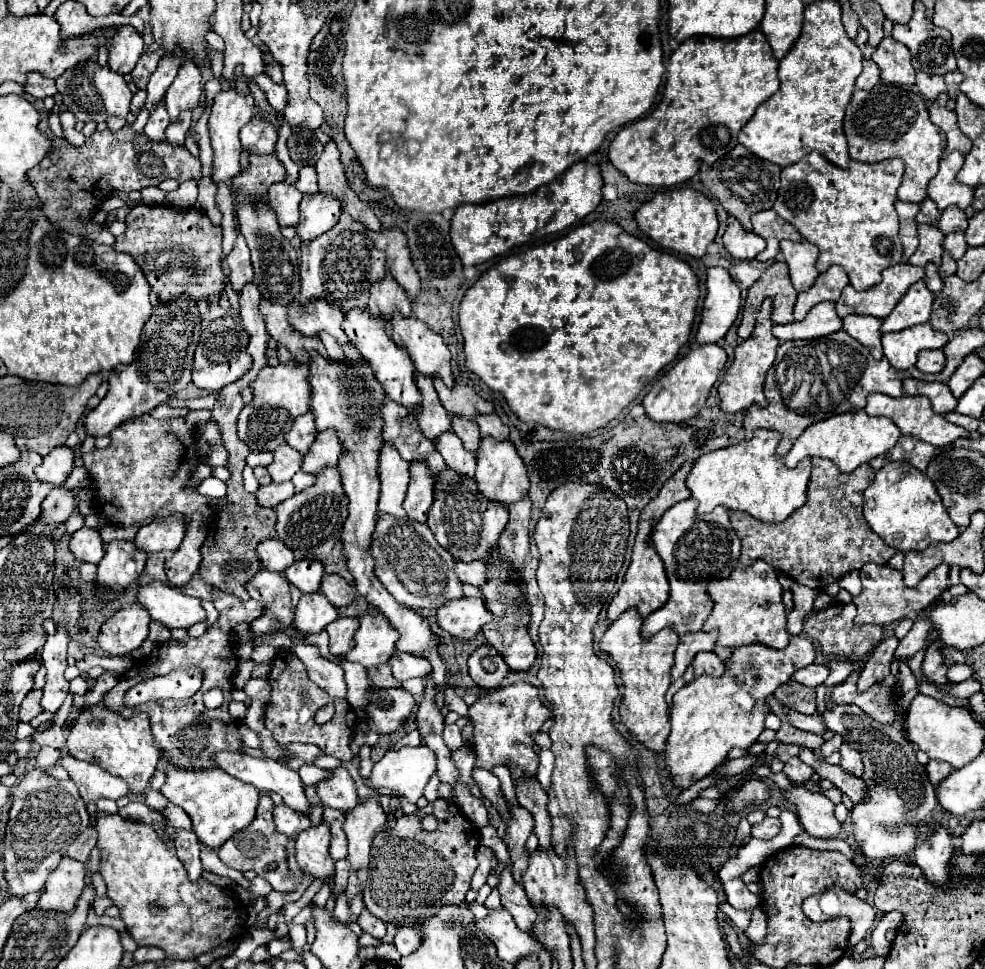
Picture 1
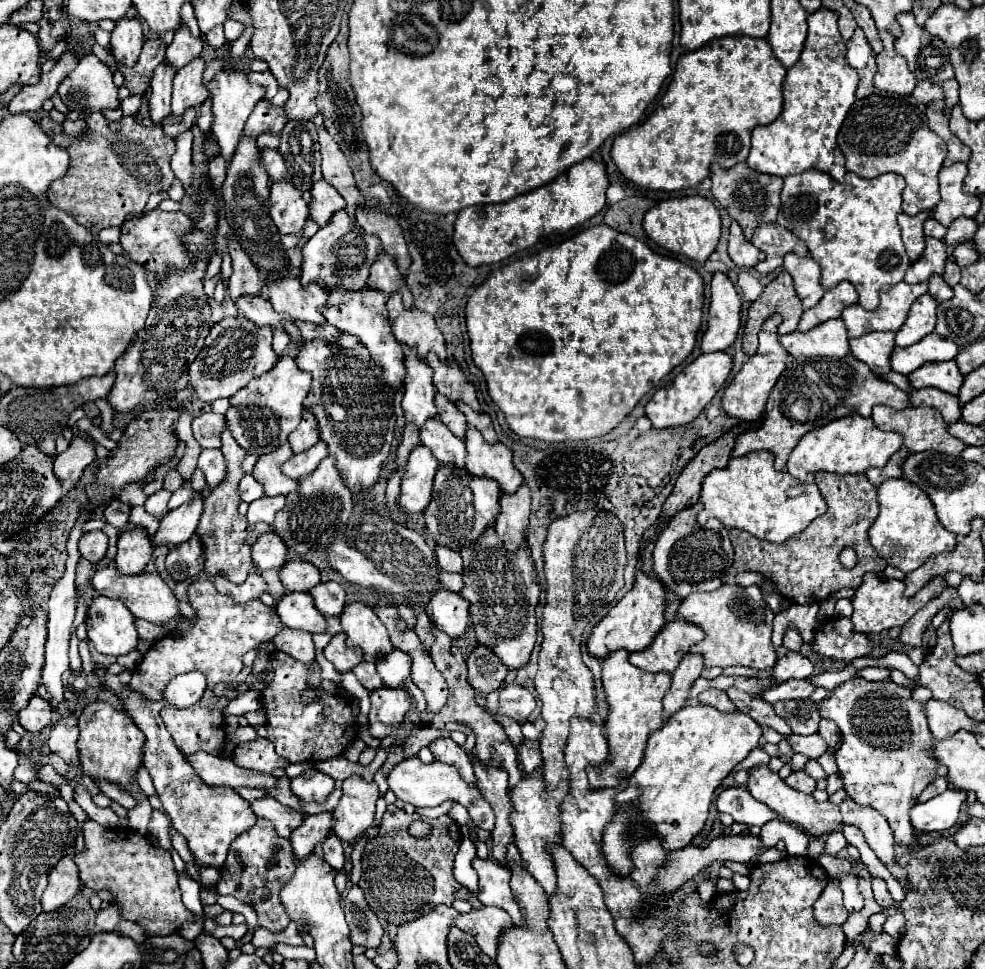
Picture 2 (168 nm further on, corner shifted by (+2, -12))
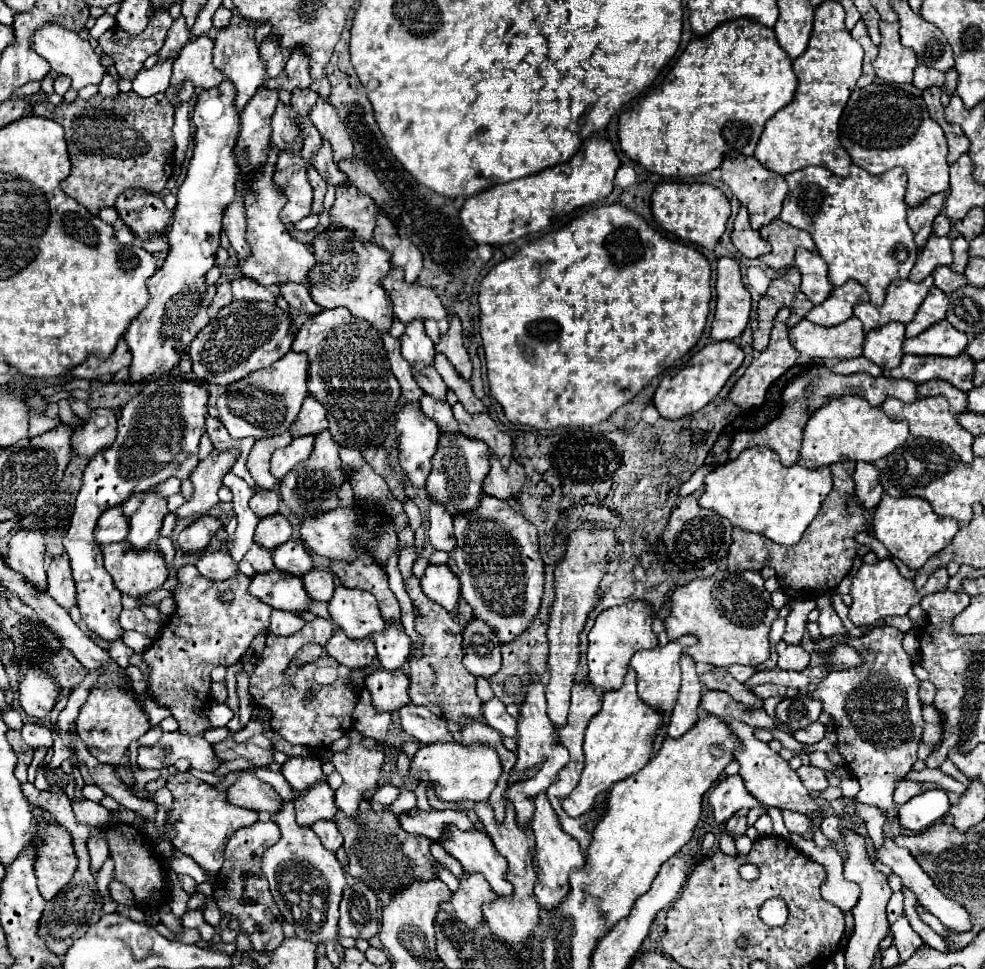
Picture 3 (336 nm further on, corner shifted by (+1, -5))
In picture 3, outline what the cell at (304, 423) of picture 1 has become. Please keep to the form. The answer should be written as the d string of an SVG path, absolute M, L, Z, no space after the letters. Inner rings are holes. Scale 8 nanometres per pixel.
M309 395L303 401L299 417L291 425L291 435L293 437L315 435L315 433L319 433L323 429L327 429L327 411L325 411L325 407L313 395Z

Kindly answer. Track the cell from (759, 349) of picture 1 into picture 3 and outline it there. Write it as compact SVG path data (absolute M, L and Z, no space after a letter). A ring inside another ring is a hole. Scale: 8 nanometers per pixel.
M783 307L779 313L777 313L777 317L775 317L777 321L775 321L775 325L773 325L773 331L771 331L771 343L769 343L769 347L757 357L757 359L753 359L753 363L747 367L747 371L745 371L745 375L735 383L735 387L731 389L731 393L729 393L729 397L731 397L731 401L735 403L735 405L739 405L741 409L751 409L751 407L761 407L763 405L763 401L765 401L765 395L767 395L767 389L787 371L787 369L791 369L793 365L795 365L795 361L797 361L797 357L799 357L799 353L793 349L793 345L789 343L789 335L787 335L787 319L789 319L789 309L787 307Z

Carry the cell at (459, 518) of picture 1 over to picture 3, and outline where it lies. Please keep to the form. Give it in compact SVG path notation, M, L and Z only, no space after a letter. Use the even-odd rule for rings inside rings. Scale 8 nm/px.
M463 433L455 435L441 435L437 453L431 459L431 473L427 479L427 491L429 495L443 503L451 515L459 515L465 511L471 511L479 505L479 495L483 491L483 479L489 473L489 447L479 441L465 437Z

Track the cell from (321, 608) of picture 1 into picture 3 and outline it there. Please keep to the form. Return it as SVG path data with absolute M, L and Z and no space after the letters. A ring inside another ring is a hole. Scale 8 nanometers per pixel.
M277 569L267 573L255 573L249 591L269 607L293 613L309 609L311 603L311 597L307 597L303 589L303 581L291 573Z

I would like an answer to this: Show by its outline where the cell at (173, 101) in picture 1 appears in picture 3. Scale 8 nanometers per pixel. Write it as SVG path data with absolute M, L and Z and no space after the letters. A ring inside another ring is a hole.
M205 33L197 39L191 39L173 63L171 83L181 85L185 81L193 81L193 85L199 89L211 89L223 81L223 73L213 67L211 35Z

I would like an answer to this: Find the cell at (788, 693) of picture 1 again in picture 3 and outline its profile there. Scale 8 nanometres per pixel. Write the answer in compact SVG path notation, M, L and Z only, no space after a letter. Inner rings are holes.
M805 695L783 699L775 709L777 719L787 727L791 727L793 731L805 729L811 723L815 723L819 719L819 713L821 713L821 703Z

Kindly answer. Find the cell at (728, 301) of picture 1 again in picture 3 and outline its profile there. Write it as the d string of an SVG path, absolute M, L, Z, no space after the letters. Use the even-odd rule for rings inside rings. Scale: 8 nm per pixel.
M719 259L715 287L717 309L711 327L711 339L735 339L745 331L751 315L751 293L743 285L741 269L735 259Z

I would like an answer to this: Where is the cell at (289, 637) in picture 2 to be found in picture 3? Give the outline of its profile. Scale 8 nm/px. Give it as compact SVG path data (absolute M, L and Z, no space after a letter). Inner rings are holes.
M185 565L177 571L177 575L179 575L179 589L175 591L177 611L171 619L165 621L159 637L143 653L143 659L151 669L149 675L145 675L145 679L149 681L149 693L153 695L153 699L159 705L171 709L173 717L179 721L181 733L203 735L203 731L211 727L201 711L205 701L209 701L211 669L217 665L237 663L251 645L253 637L269 625L269 615L271 615L269 631L275 635L293 635L305 625L305 621L289 611L277 609L271 611L269 605L249 595L247 587L251 579L243 573L235 575L235 579L217 583L199 575L195 565ZM225 591L231 591L235 595L231 603L223 603L219 599L221 593Z

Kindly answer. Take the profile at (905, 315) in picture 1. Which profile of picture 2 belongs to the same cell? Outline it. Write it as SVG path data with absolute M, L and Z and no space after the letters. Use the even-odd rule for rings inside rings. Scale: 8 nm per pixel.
M922 294L910 308L904 326L896 332L896 346L910 346L934 332L936 324L936 300L930 294Z

